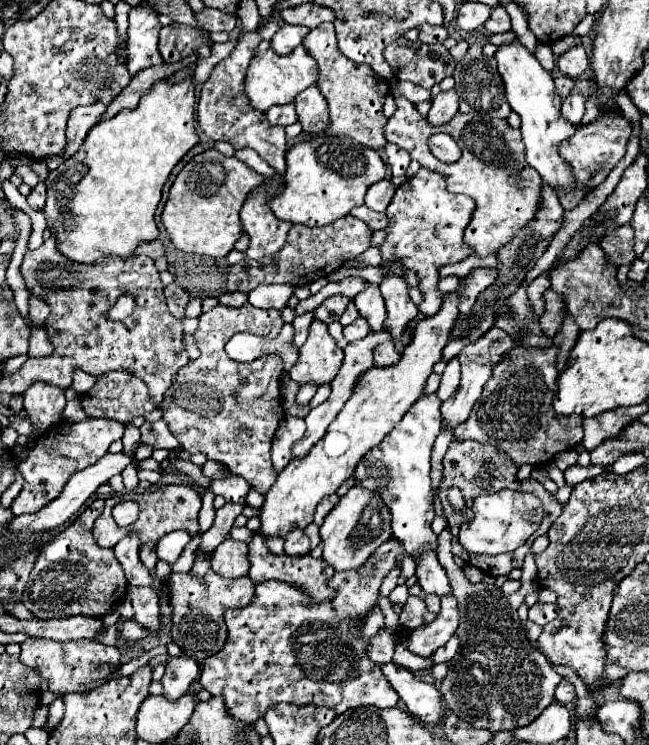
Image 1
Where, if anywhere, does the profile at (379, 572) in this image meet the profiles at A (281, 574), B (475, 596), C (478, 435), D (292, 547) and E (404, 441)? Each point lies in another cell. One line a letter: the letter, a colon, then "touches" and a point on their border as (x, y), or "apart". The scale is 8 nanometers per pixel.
A: touches (331, 587)
B: apart
C: apart
D: apart
E: touches (403, 548)

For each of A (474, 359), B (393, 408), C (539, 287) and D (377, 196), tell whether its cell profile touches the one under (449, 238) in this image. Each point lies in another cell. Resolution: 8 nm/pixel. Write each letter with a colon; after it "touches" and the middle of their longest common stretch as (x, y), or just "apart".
A: apart
B: touches (439, 309)
C: apart
D: touches (391, 200)

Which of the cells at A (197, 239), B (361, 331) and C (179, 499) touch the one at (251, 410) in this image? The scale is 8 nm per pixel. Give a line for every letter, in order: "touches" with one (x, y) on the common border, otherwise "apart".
A: apart
B: apart
C: apart

